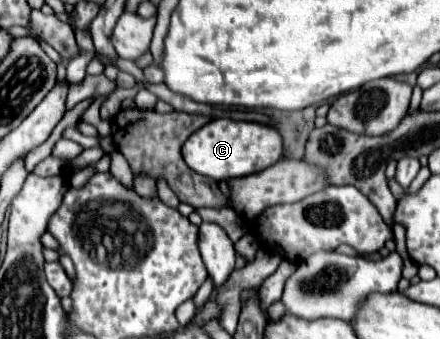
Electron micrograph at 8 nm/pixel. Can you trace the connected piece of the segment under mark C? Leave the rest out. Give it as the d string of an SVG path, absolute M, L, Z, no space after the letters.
M213 119L203 129L197 129L183 145L185 163L199 175L207 175L215 181L225 181L229 177L245 177L275 165L283 155L281 133L263 123L253 121L233 121L233 119Z

